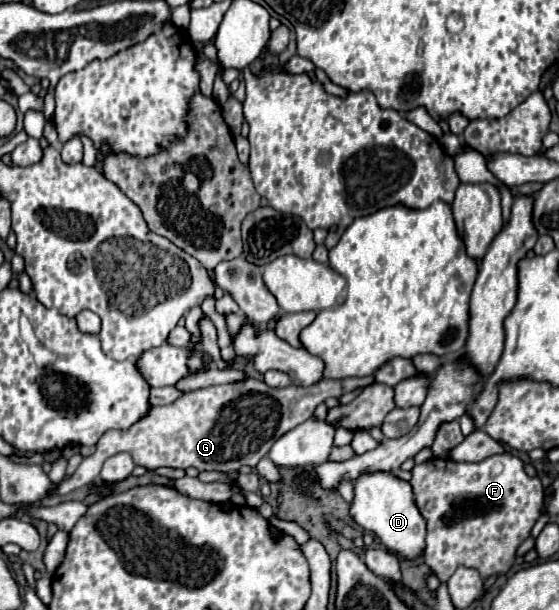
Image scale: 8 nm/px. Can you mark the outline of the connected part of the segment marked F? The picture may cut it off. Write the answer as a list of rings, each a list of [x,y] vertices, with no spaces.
[[[511,453],[493,455],[479,463],[457,463],[449,457],[433,457],[427,463],[415,465],[411,469],[409,485],[413,489],[413,497],[419,509],[423,509],[427,501],[435,501],[435,507],[425,513],[427,547],[423,559],[441,583],[447,583],[447,579],[459,565],[477,569],[483,579],[507,573],[515,561],[517,547],[529,537],[529,531],[539,519],[543,505],[541,479],[529,477],[523,469],[523,461]]]

